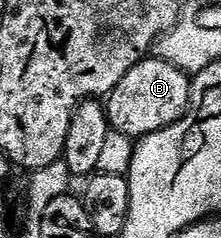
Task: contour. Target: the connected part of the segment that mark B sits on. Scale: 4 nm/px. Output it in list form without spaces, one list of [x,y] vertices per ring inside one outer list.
[[[159,57],[143,59],[106,96],[109,128],[133,141],[153,135],[179,121],[192,106],[192,79],[189,72]]]

